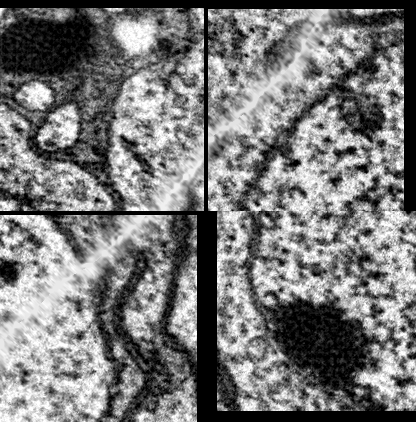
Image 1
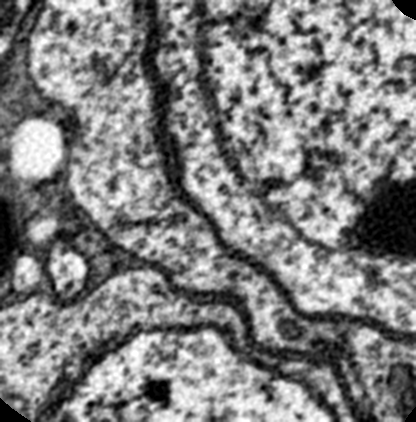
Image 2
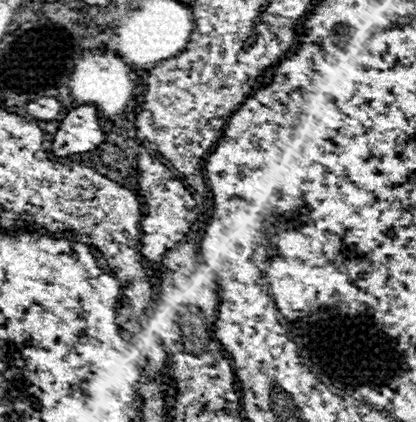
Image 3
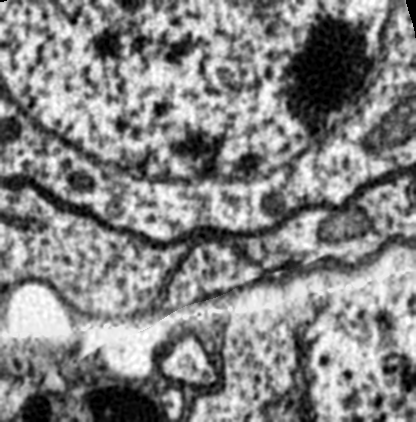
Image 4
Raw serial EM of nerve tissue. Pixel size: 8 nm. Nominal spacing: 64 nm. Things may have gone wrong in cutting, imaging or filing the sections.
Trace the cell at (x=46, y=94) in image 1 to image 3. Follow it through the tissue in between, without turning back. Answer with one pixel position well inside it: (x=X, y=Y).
(x=47, y=108)

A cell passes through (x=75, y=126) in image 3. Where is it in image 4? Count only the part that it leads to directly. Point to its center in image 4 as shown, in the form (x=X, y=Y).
(x=188, y=363)

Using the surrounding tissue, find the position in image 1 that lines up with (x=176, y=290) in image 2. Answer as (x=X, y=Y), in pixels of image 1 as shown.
(x=100, y=225)

